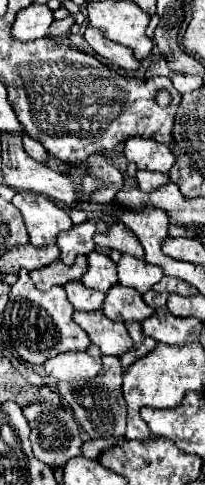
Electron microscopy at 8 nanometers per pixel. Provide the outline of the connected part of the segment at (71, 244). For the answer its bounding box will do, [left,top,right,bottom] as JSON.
[57,219,107,265]

